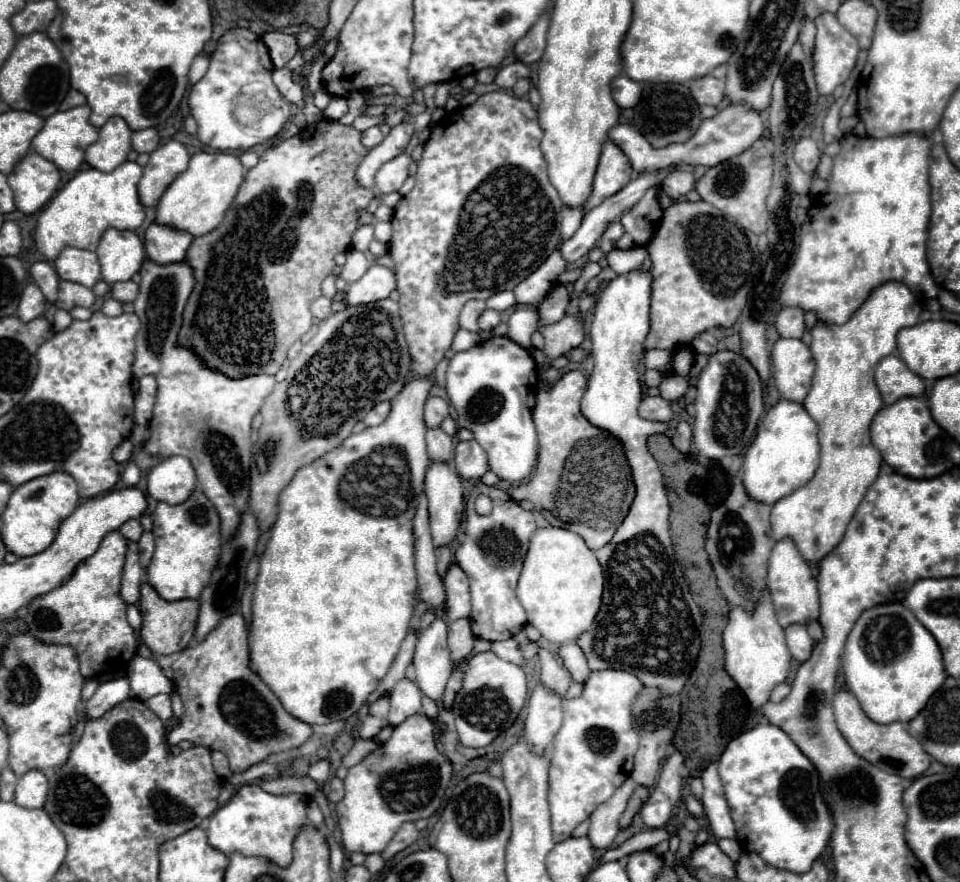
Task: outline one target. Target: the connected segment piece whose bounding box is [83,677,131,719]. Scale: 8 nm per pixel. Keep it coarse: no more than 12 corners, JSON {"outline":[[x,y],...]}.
{"outline":[[127,677],[105,681],[83,705],[99,719],[131,697]]}

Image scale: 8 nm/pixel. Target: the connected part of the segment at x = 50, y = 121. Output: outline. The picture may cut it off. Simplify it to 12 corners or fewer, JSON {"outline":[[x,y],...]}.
{"outline":[[87,105],[53,113],[31,147],[77,171],[97,141]]}

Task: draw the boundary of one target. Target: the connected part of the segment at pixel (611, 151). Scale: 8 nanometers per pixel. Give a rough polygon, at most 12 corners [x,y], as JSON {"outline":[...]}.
{"outline":[[603,145],[587,213],[631,181],[627,155]]}

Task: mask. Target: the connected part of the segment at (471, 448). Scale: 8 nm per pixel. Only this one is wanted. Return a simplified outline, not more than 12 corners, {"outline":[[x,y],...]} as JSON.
{"outline":[[477,441],[455,447],[455,469],[463,479],[489,471],[487,453]]}

